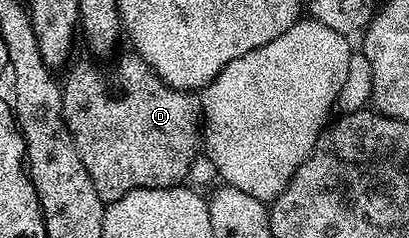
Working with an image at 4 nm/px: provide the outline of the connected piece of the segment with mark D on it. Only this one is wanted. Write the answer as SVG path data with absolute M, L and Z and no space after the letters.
M122 61L114 69L114 77L105 77L94 65L74 65L69 66L70 74L62 85L62 118L66 121L68 131L76 143L76 151L80 155L80 163L84 163L84 171L88 171L88 179L92 179L92 187L96 187L96 195L104 203L109 203L120 199L128 191L137 189L173 189L181 186L182 181L190 173L190 168L194 165L194 156L200 153L200 126L203 124L202 98L197 92L188 89L177 89L172 87L167 81L158 78L158 74L145 63L129 65Z

